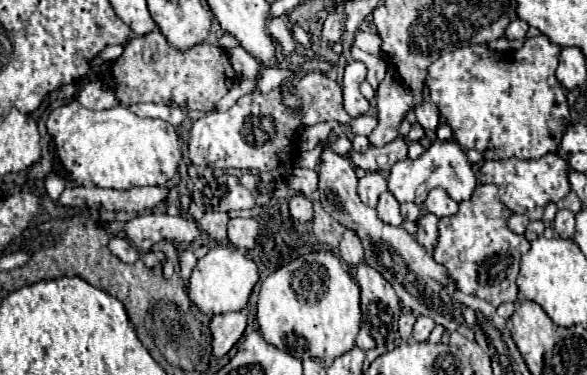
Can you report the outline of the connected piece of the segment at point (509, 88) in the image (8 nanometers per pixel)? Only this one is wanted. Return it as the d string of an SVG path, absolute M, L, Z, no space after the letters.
M546 35L530 37L518 51L498 53L480 45L468 45L442 55L428 69L428 91L440 113L446 117L454 131L456 141L464 149L476 149L484 159L538 159L558 149L560 139L570 123L568 103L562 85L556 81L554 71L558 67L560 47L554 45Z

